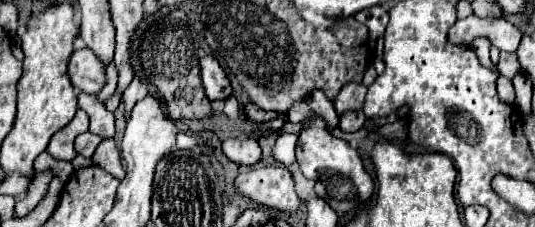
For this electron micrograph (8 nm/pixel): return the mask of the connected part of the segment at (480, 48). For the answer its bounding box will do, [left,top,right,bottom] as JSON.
[470,36,495,68]

